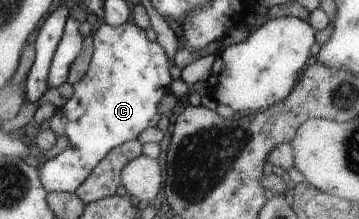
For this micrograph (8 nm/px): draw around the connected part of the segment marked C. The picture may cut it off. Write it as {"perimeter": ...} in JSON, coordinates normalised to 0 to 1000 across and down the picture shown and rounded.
{"perimeter":[[[357,96],[331,119],[279,105],[265,128],[259,164],[262,233],[245,324],[203,388],[206,420],[198,447],[173,489],[159,493],[136,543],[139,584],[159,621],[187,621],[192,676],[106,758],[117,845],[134,872],[209,881],[253,795],[259,767],[315,676],[382,630],[398,594],[435,575],[451,525],[443,511],[446,457],[474,420],[476,279],[437,187],[415,183],[404,132],[359,110]]]}

